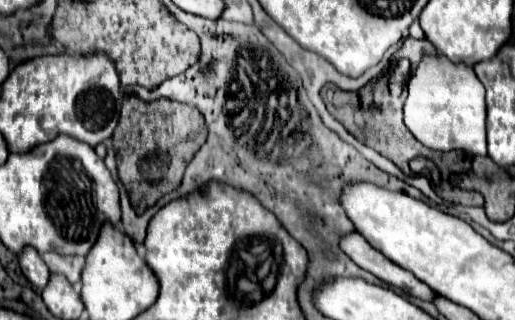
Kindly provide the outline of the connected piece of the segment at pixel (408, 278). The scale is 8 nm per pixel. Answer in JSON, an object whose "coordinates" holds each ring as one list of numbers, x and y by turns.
{"coordinates":[[352,232,350,236,342,238,342,250,356,264,360,264,360,268,372,272,376,278,384,280,386,284,400,288,408,296,416,296,426,302,432,302,438,298,438,294,430,286,420,282,412,272,408,272,408,270,400,268,398,264,394,264,392,260,388,260,382,252,372,248,358,232]]}

